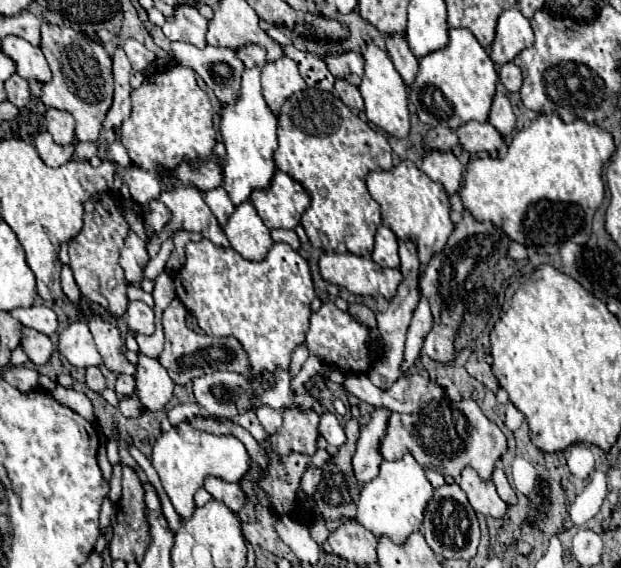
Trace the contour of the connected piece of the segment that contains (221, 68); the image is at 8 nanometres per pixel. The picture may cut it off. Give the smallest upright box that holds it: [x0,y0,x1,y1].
[171,43,245,105]

